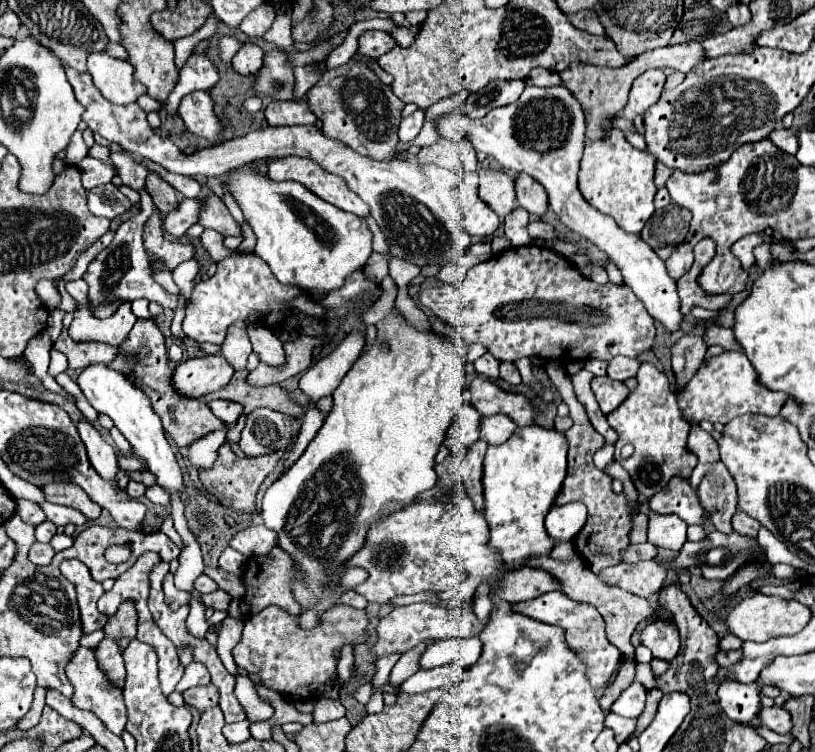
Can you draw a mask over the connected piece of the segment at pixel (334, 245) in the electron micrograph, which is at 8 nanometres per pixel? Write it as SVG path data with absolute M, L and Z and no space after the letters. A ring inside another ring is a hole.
M241 165L237 169L231 169L223 177L223 185L233 195L235 203L241 207L245 221L251 225L257 247L255 253L271 267L273 275L281 283L299 285L309 293L313 299L319 299L327 291L343 285L347 273L353 273L355 269L363 267L371 255L371 231L367 229L365 221L353 213L341 211L333 207L331 203L325 203L323 199L315 197L309 189L299 185L297 181L271 181L265 173L259 171L257 165Z

